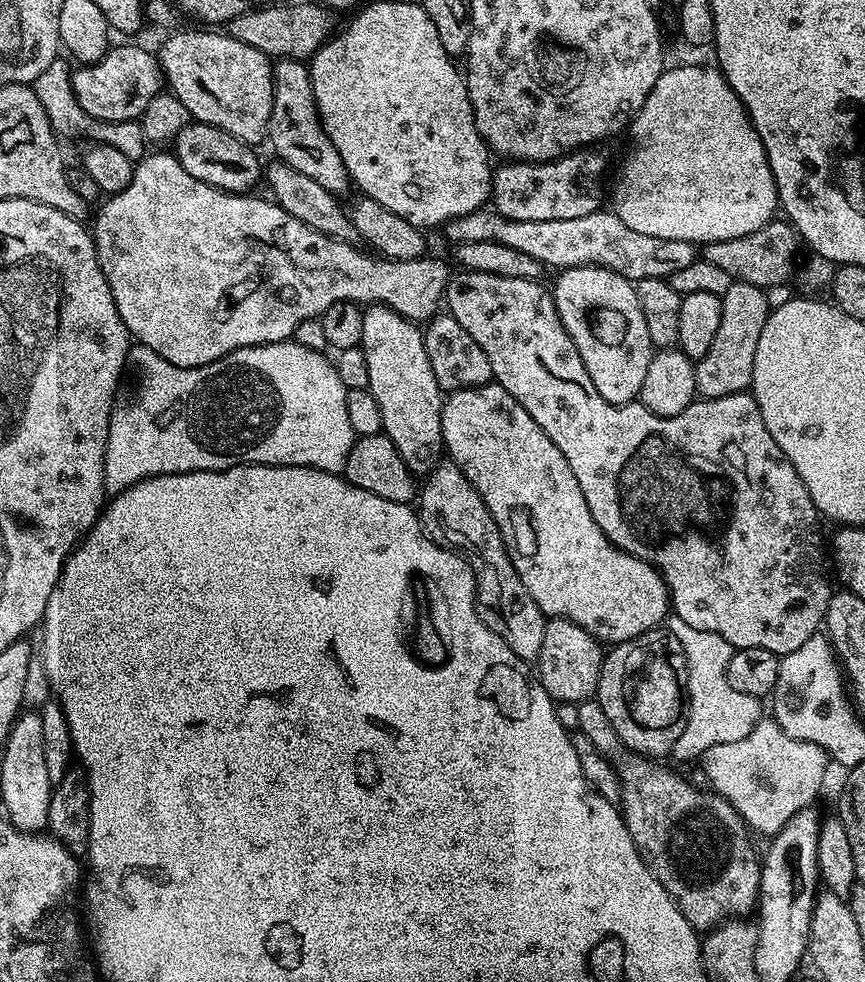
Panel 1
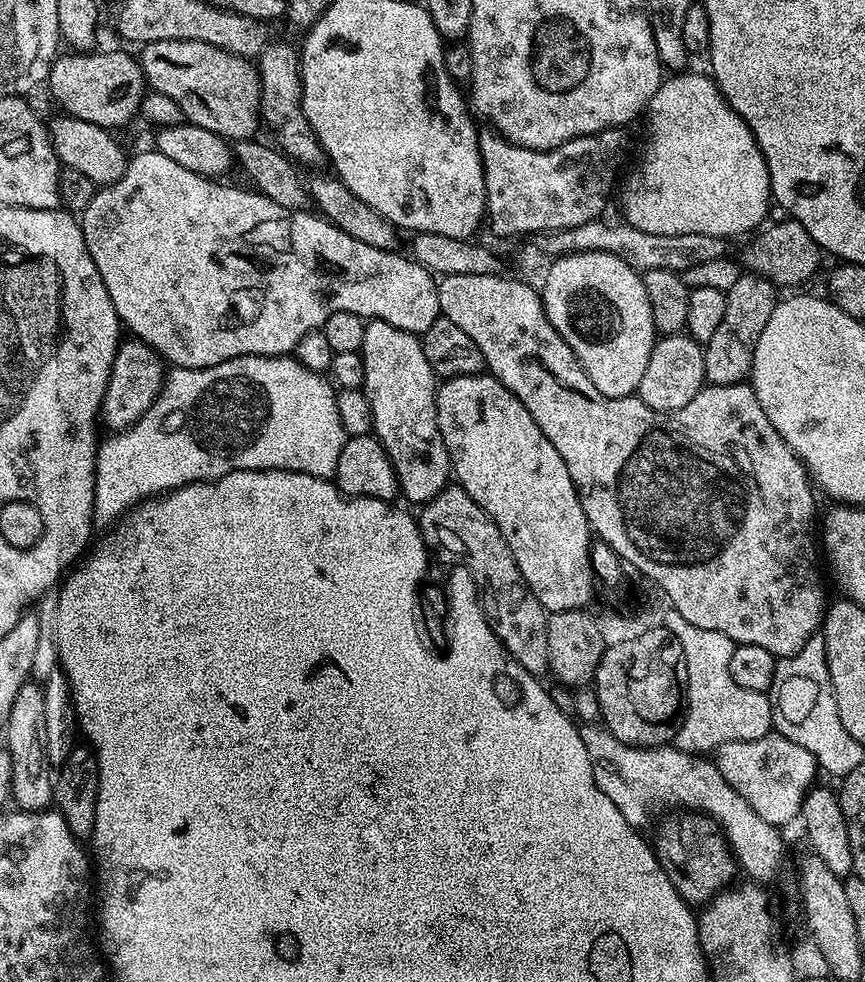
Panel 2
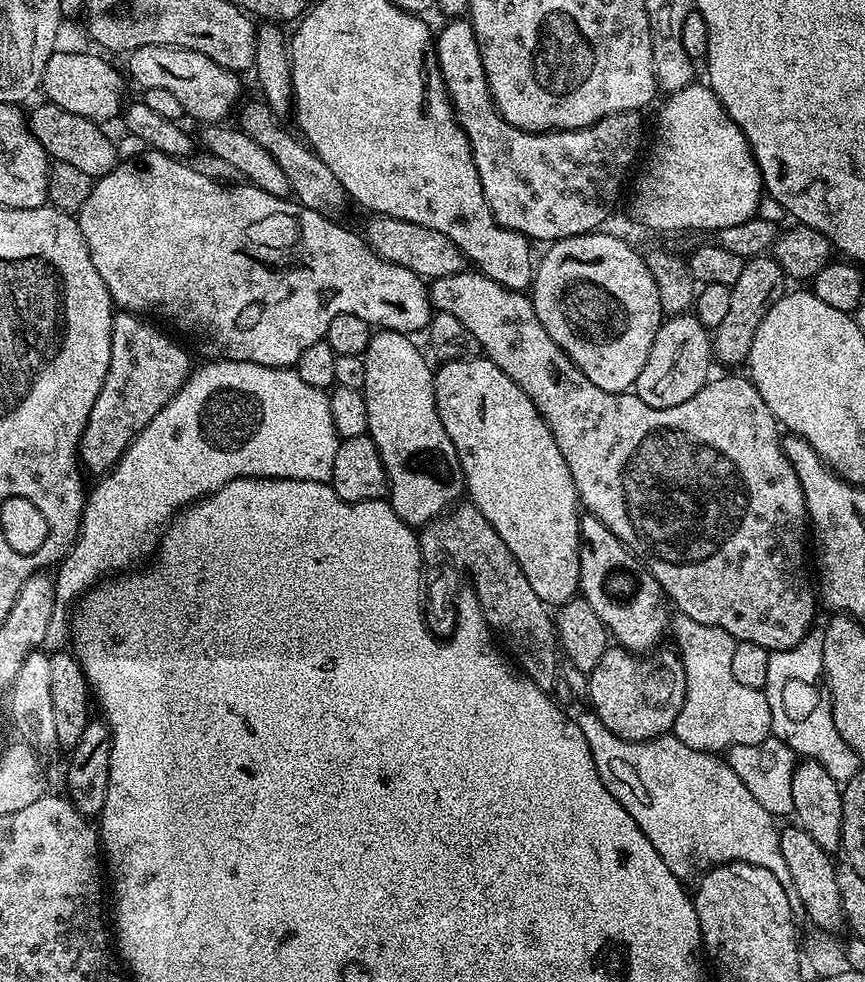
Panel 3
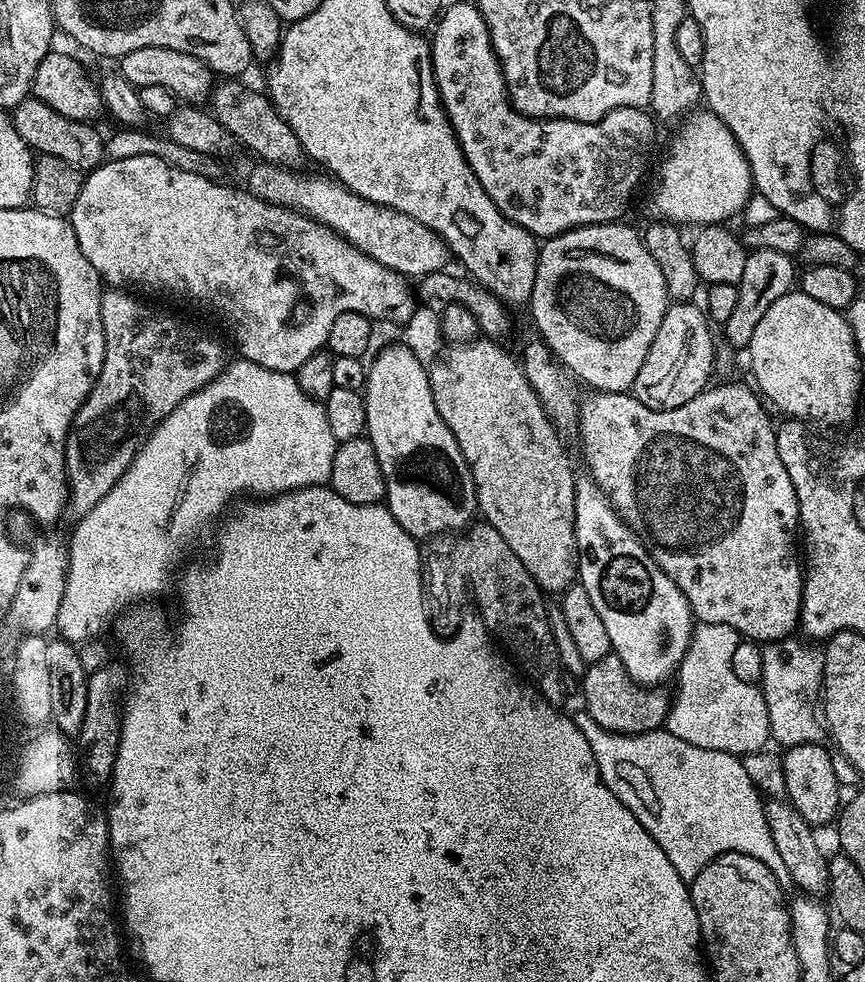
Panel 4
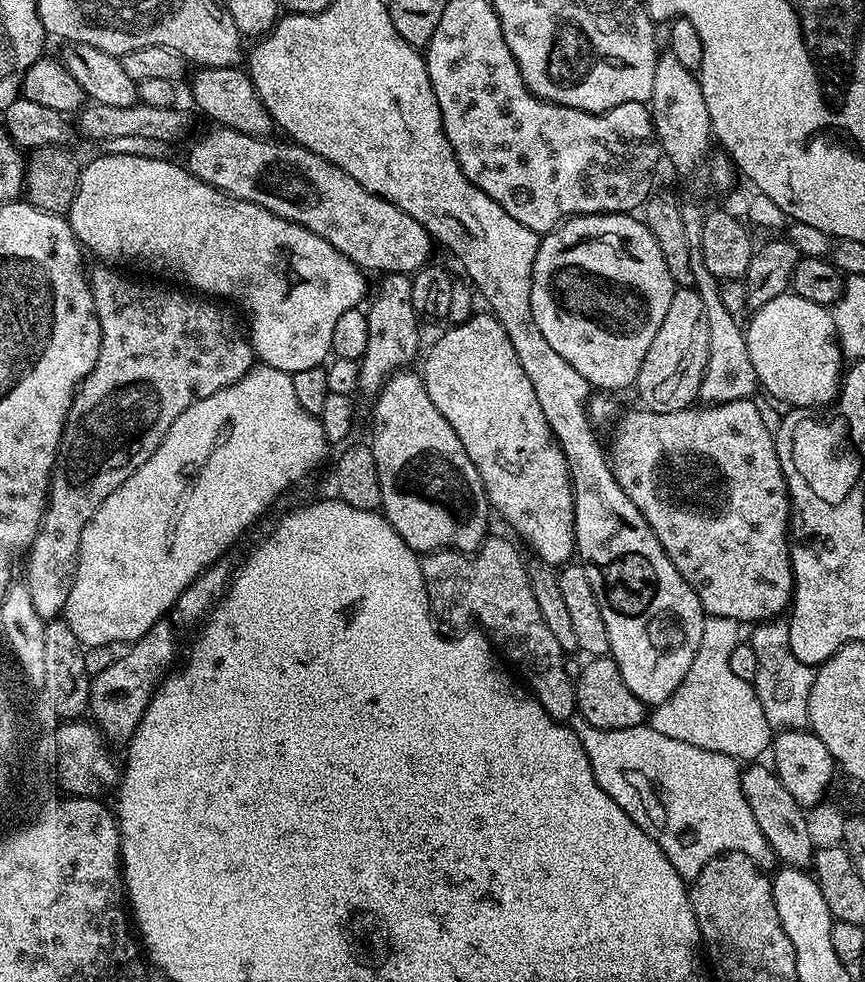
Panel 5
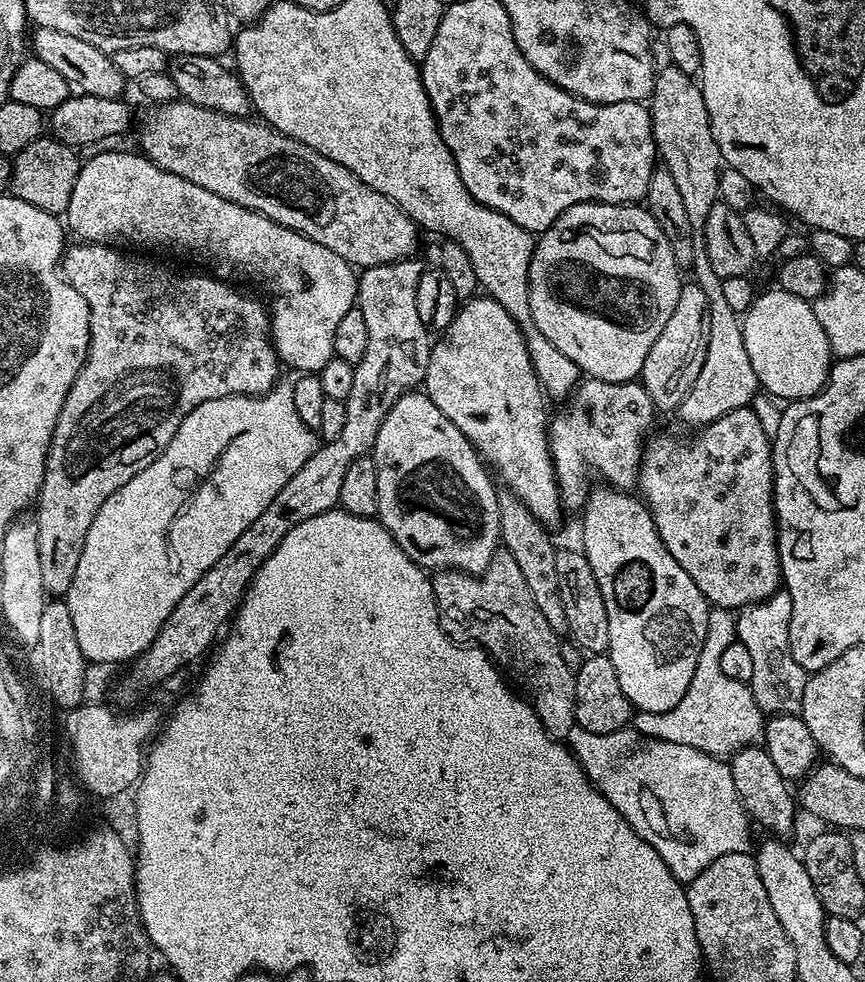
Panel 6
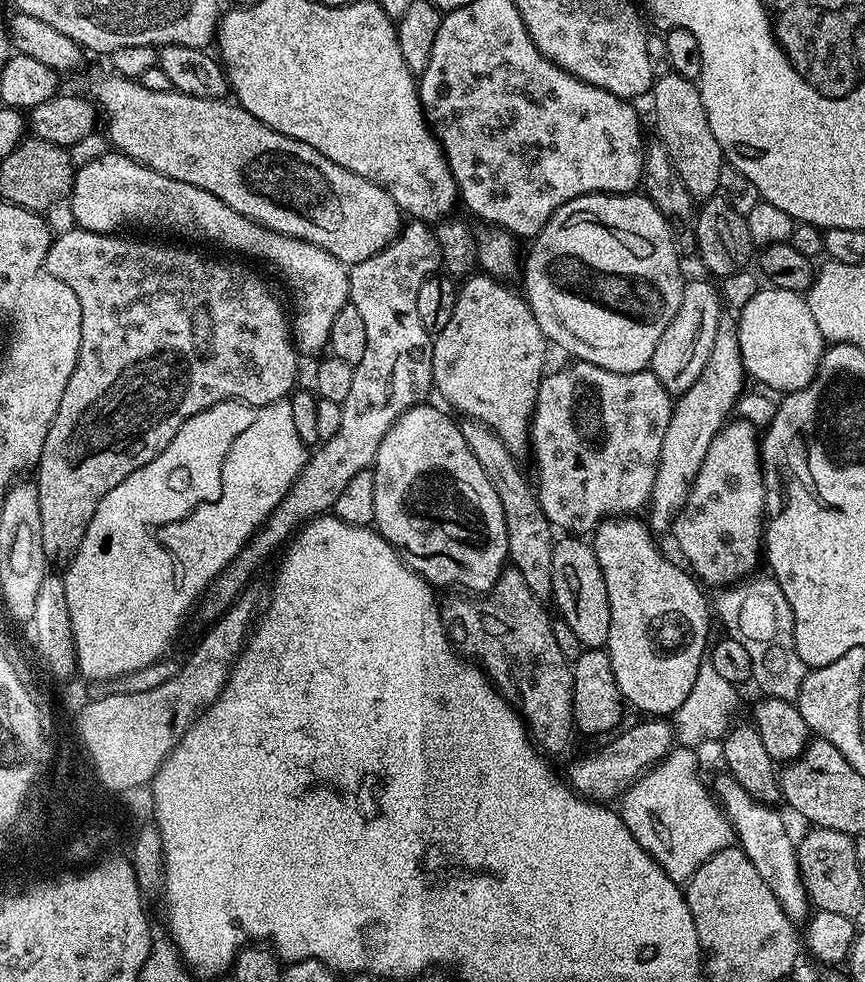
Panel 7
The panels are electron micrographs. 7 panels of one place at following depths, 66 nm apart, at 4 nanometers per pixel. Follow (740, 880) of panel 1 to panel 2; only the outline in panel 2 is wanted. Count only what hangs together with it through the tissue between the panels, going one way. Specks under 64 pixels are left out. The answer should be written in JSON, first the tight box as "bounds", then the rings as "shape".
{"bounds":[656,810,737,906],"shape":[[[684,810],[679,814],[665,815],[664,818],[656,828],[656,861],[670,878],[674,890],[678,890],[678,894],[686,903],[690,906],[703,906],[737,879],[736,857],[732,855],[719,824],[712,817]]]}

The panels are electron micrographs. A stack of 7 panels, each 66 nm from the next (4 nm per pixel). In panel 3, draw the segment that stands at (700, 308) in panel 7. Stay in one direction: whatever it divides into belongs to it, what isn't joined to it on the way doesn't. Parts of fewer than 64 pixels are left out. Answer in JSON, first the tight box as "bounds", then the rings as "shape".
{"bounds":[634,314,714,408],"shape":[[[694,314],[669,316],[654,334],[646,366],[642,366],[642,374],[638,374],[634,385],[634,395],[642,398],[642,402],[651,408],[682,406],[686,398],[694,398],[694,394],[698,394],[698,390],[702,390],[708,383],[708,371],[712,364],[714,353],[709,329],[704,328]]]}

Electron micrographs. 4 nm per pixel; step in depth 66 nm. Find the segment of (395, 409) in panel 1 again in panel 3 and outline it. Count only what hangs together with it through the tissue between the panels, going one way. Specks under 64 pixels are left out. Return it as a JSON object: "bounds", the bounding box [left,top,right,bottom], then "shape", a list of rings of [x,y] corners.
{"bounds":[362,330,465,530],"shape":[[[383,330],[373,331],[368,348],[364,351],[364,365],[366,366],[366,382],[362,389],[366,398],[366,414],[368,415],[368,435],[372,437],[374,446],[378,446],[378,454],[384,463],[384,469],[388,475],[388,496],[392,509],[398,514],[398,518],[402,518],[402,522],[412,525],[413,529],[419,530],[425,524],[429,524],[431,520],[435,520],[445,510],[451,509],[465,495],[464,471],[458,462],[458,454],[454,450],[454,442],[450,438],[450,434],[446,434],[446,430],[442,426],[442,422],[438,418],[438,410],[436,409],[436,382],[434,379],[433,365],[428,365],[428,360],[422,353],[416,349],[416,344],[411,335],[403,332],[386,332]]]}

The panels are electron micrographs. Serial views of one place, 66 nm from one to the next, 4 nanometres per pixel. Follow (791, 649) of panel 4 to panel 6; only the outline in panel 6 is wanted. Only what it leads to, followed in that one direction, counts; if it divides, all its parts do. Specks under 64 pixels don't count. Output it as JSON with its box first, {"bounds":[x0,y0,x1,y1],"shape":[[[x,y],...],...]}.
{"bounds":[736,594,809,716],"shape":[[[786,594],[771,596],[760,604],[750,604],[739,609],[736,618],[736,638],[754,661],[754,678],[751,682],[752,693],[758,706],[768,716],[781,716],[799,713],[802,706],[802,694],[806,694],[806,682],[809,673],[794,662],[790,654],[790,598]]]}

